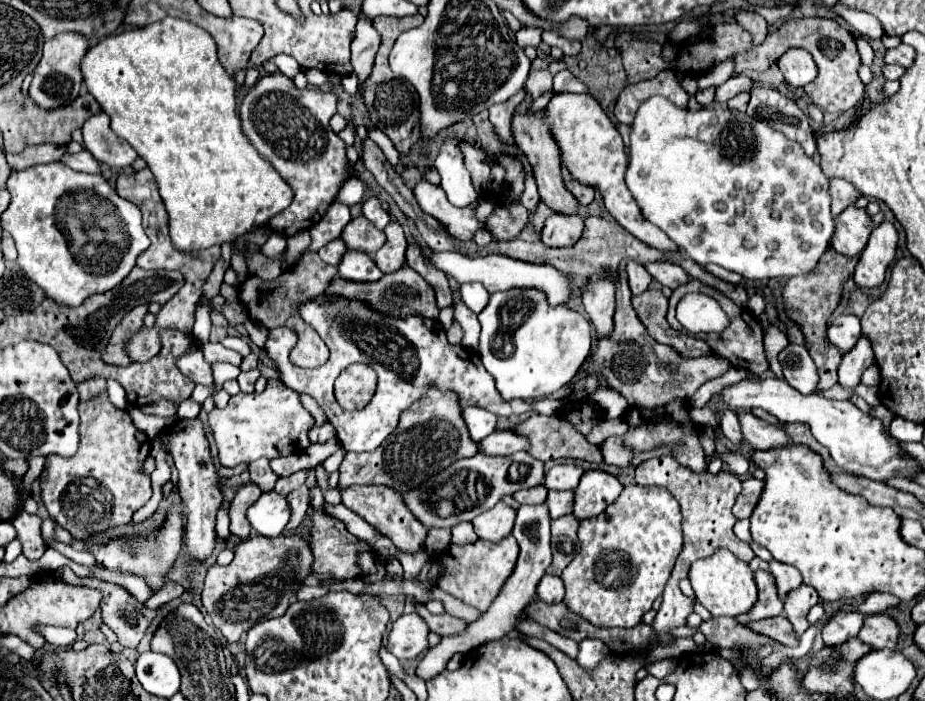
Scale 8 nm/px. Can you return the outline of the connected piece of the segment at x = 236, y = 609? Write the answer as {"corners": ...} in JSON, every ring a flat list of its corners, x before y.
{"corners":[[291,533,279,537,251,537,235,547,235,559,227,565,213,565,207,571,205,587,201,591,203,607,207,609,213,625,225,635,229,643,249,631,261,619,281,617,297,593,297,585,311,573,313,555,309,543]]}

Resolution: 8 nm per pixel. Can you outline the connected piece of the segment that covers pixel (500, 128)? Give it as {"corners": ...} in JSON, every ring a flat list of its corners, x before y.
{"corners":[[521,89,517,95,513,95,511,99,507,99,505,103,493,105,489,109,489,121,499,137,499,141,503,141,505,145,513,145,513,133,511,133,511,121,513,121,513,113,519,107,519,103,525,99,525,91]]}

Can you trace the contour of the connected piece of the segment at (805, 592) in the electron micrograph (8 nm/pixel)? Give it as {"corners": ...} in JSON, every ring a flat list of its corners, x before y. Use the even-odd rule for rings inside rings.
{"corners":[[801,585,799,589,795,589,795,591,791,591,787,595,787,599,785,599,785,615,791,621,793,633,797,635,797,639,807,631,809,623,807,623,805,615,815,603,819,603,819,595,809,585]]}

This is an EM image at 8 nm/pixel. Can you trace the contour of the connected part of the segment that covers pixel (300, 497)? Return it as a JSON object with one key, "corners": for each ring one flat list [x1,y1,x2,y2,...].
{"corners":[[305,485,299,489,292,491,286,498,291,509,291,518,287,525,288,530,299,527,305,517,310,505,309,489]]}

